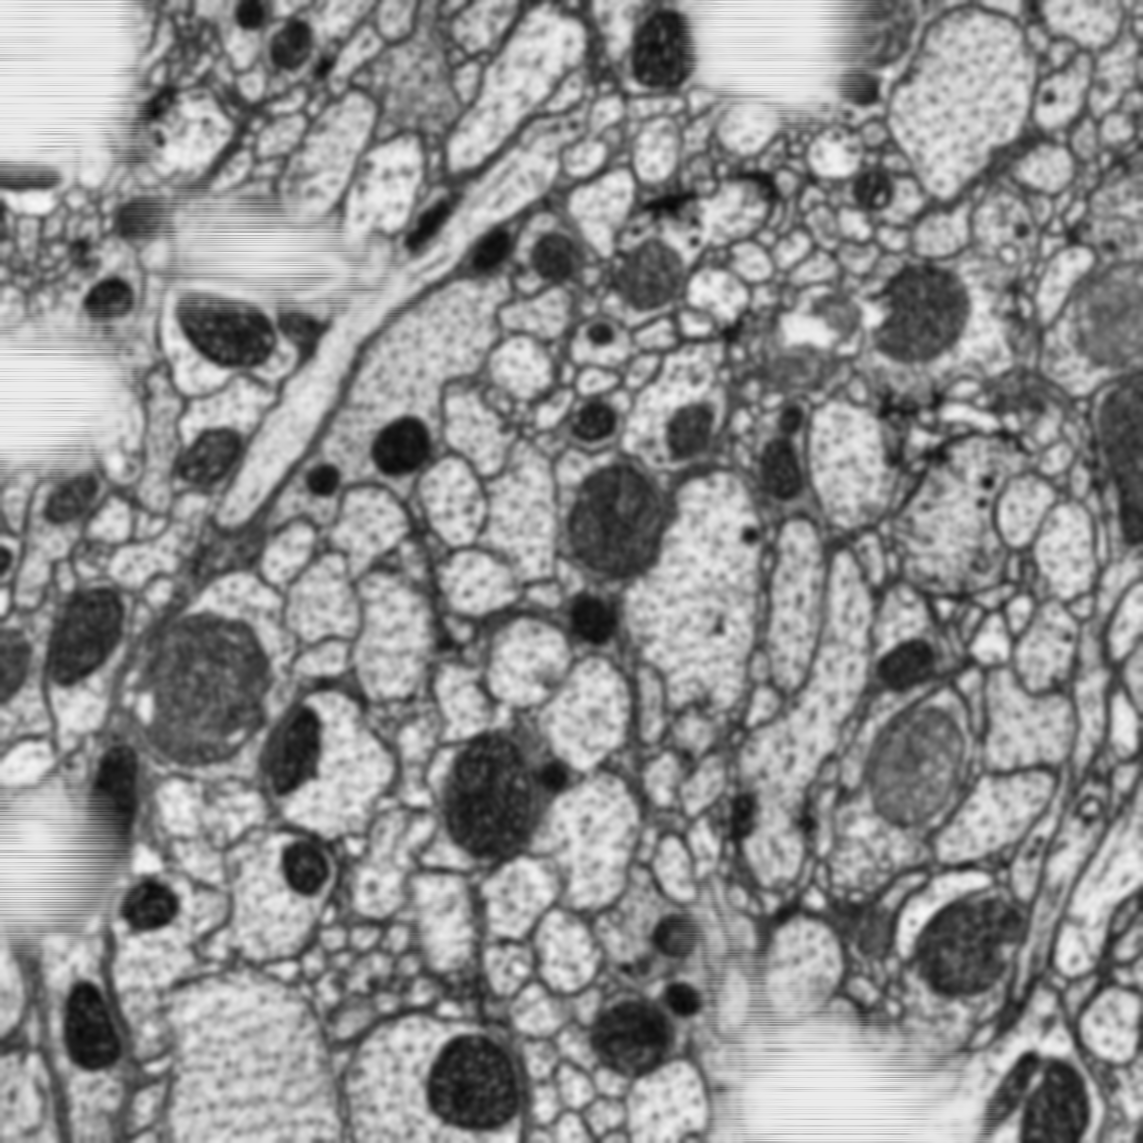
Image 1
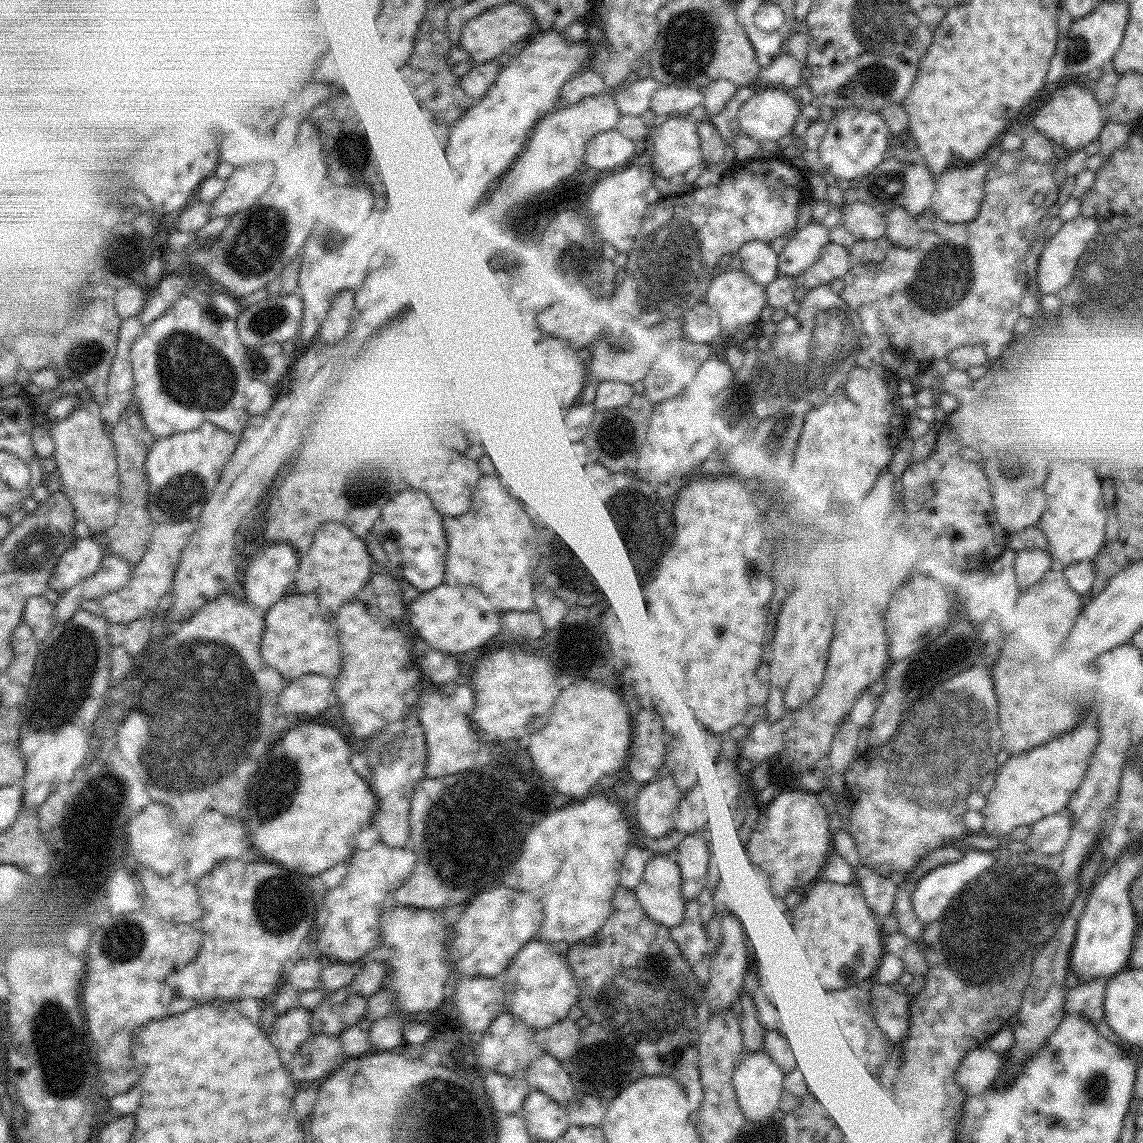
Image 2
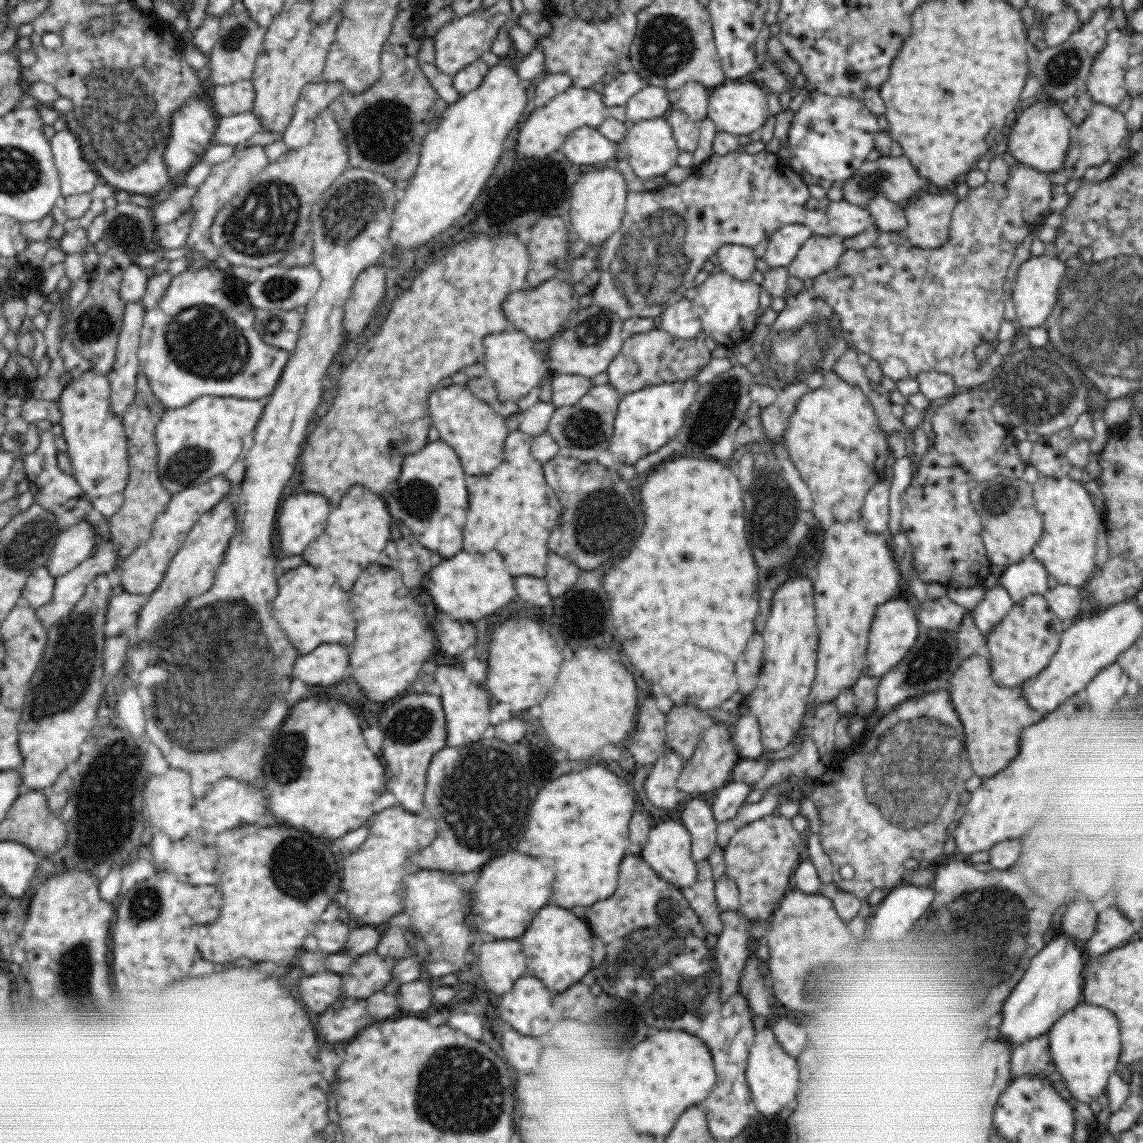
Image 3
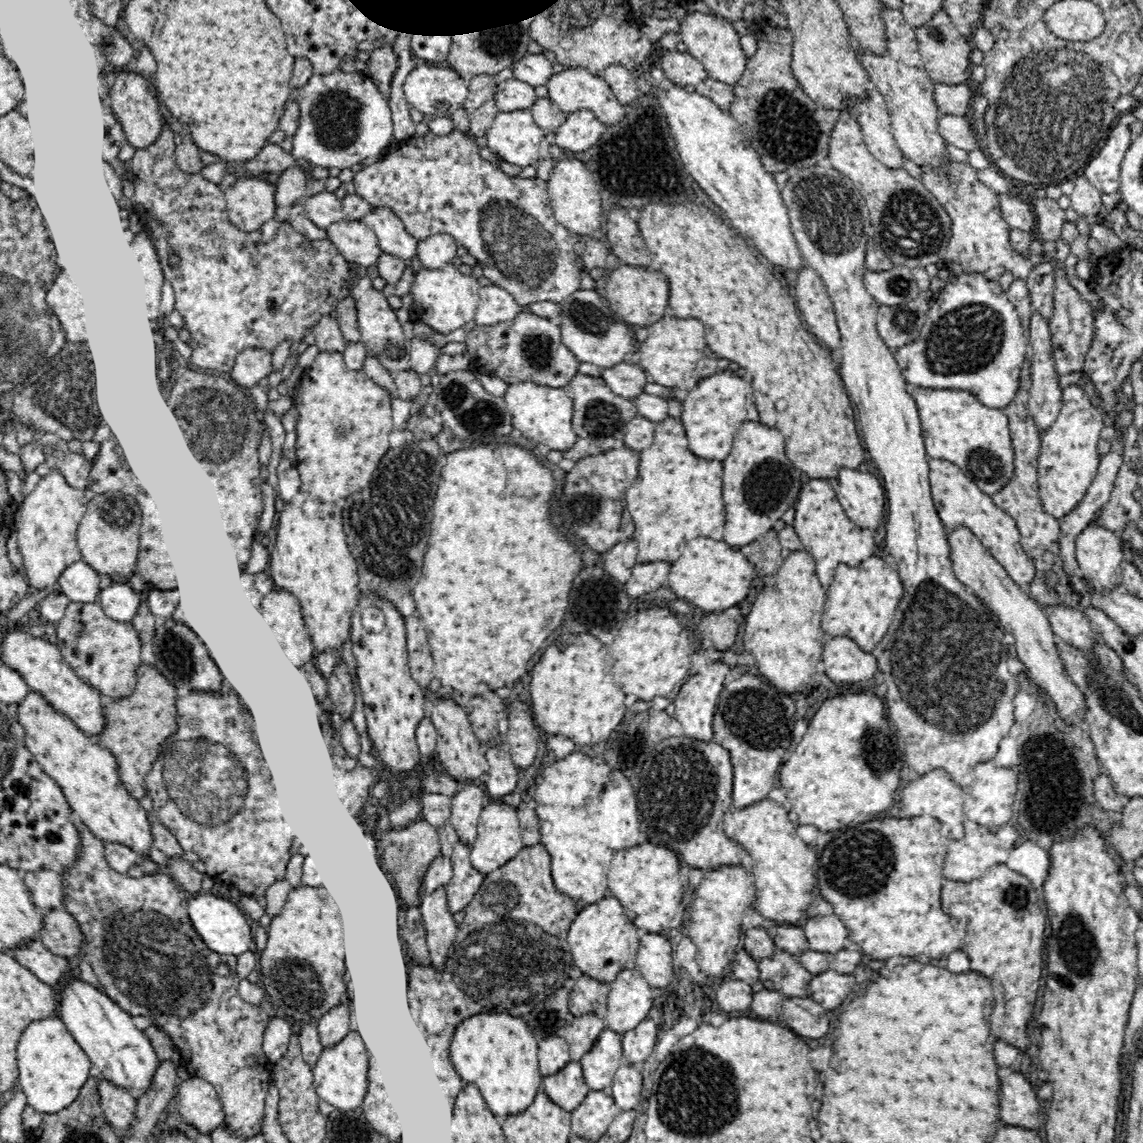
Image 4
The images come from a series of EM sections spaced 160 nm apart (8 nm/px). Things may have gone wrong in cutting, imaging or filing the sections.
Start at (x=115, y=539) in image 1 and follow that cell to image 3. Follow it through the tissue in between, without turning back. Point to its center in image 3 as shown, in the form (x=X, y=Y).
(x=75, y=545)

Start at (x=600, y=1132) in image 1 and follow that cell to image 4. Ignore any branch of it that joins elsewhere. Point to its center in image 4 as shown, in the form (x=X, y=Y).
(x=567, y=1089)

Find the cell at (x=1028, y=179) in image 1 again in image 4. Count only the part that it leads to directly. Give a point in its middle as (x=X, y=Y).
(x=135, y=107)

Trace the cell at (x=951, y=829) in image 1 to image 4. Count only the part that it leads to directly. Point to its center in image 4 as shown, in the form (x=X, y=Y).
(x=87, y=775)

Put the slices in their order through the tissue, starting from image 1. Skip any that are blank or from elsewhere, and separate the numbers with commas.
1, 2, 3, 4

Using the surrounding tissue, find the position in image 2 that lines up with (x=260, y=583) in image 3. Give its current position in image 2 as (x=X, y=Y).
(x=243, y=616)

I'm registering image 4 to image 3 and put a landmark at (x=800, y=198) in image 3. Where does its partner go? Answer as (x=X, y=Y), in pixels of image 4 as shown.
(x=370, y=188)

